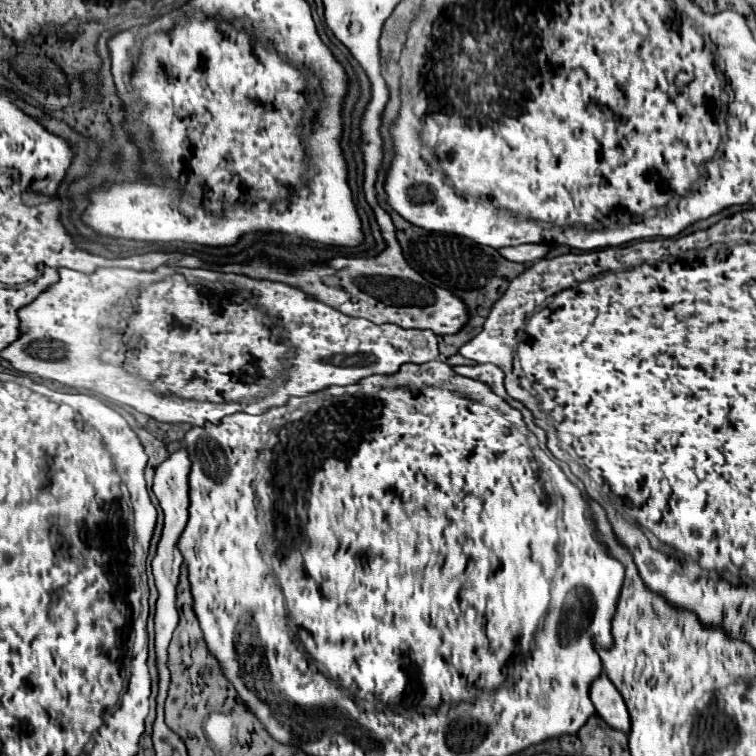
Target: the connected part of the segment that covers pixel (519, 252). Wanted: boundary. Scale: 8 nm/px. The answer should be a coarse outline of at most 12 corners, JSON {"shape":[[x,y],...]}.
{"shape":[[525,243],[499,249],[505,259],[535,263],[543,259],[551,245]]}

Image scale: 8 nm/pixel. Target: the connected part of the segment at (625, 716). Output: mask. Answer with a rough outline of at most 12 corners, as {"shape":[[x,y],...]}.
{"shape":[[605,673],[589,697],[601,719],[629,735],[629,713]]}

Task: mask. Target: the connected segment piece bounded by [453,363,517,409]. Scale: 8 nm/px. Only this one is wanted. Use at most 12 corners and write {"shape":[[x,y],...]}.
{"shape":[[457,365],[453,371],[485,381],[499,397],[515,405],[507,395],[505,375],[497,365]]}

